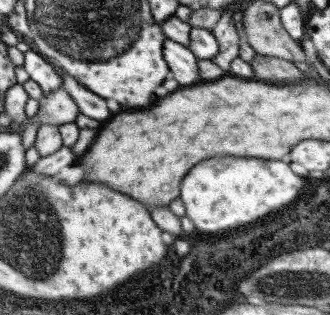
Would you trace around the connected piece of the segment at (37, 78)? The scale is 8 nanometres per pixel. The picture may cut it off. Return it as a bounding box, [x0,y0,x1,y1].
[23,49,63,94]

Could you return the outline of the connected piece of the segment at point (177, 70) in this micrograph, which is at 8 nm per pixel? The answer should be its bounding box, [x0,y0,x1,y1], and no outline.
[163,39,202,87]

